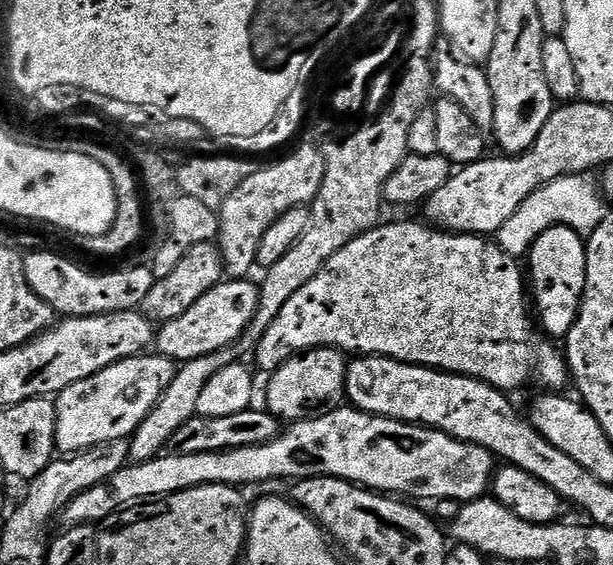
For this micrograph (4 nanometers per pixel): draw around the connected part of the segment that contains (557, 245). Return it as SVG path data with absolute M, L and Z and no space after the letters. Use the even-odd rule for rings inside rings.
M552 226L546 232L542 232L526 255L526 270L530 275L530 296L534 301L539 325L542 330L544 325L543 333L549 339L567 339L570 328L574 328L586 288L587 255L585 239L577 230L572 230L568 226Z

